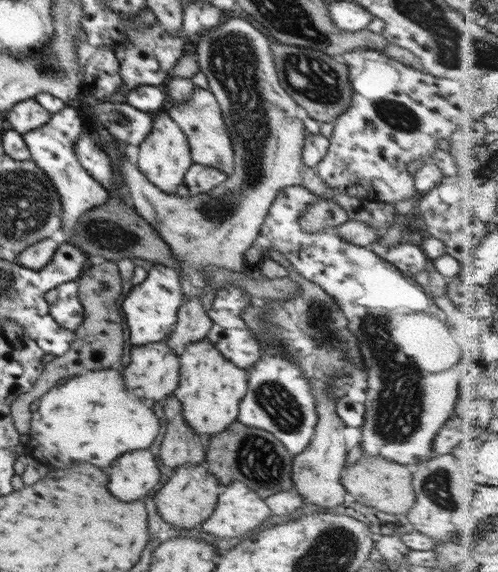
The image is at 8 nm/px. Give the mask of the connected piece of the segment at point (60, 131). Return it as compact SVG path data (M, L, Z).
M66 105L63 110L52 114L51 119L45 125L22 135L31 153L31 160L41 168L41 171L45 172L45 175L49 176L50 182L61 196L61 204L63 204L61 228L66 237L65 242L73 245L77 245L75 243L75 224L79 217L87 210L103 205L111 195L77 161L75 142L83 133L84 125L78 111Z

